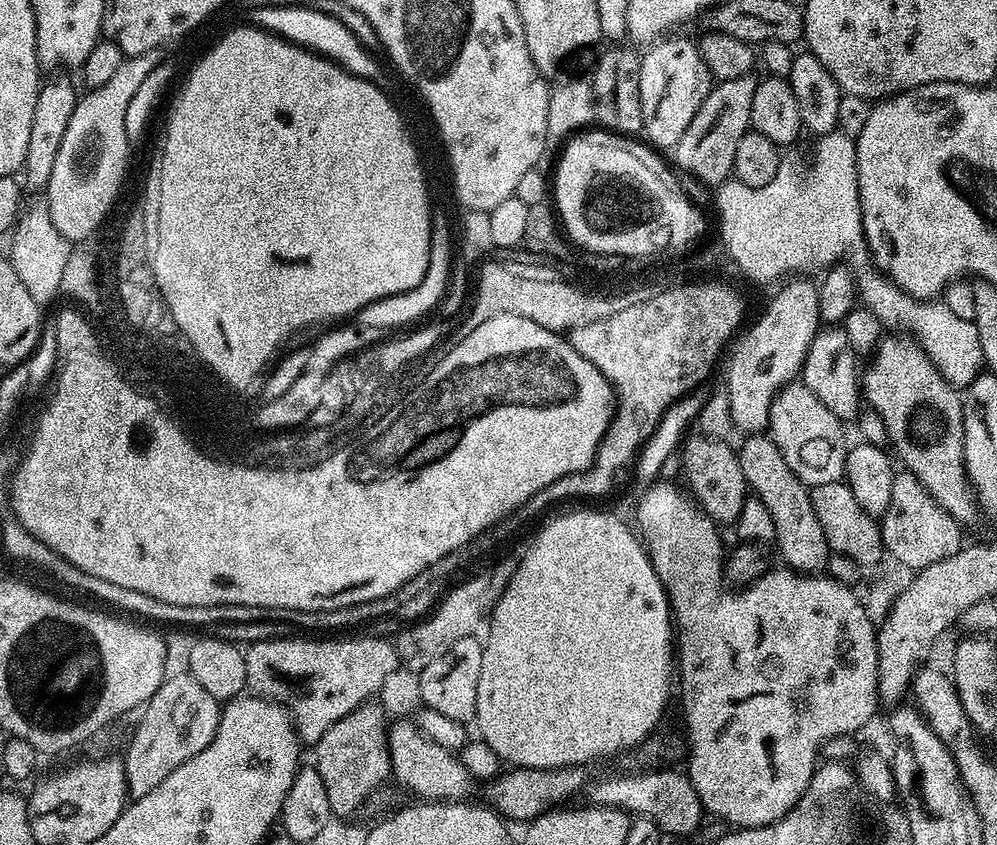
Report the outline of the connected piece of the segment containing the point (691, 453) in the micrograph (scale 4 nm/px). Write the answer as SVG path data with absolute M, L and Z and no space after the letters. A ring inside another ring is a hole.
M689 435L682 444L684 452L684 476L688 479L687 491L701 512L704 512L717 525L735 525L742 506L748 501L750 489L742 474L737 449L724 440L711 440L706 435ZM692 491L692 492L691 492Z

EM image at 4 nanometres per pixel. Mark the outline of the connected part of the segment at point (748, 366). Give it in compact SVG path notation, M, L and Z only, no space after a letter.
M800 278L779 285L780 293L765 306L764 313L749 326L748 333L731 345L726 391L730 398L732 427L737 433L760 434L769 427L770 406L774 398L801 375L806 350L810 350L810 342L814 342L821 327L817 285L796 279Z

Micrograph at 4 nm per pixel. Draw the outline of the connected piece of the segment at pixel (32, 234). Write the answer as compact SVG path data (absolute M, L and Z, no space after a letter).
M42 204L30 210L25 209L21 213L10 239L12 239L10 259L18 273L18 278L25 283L30 298L36 304L46 306L46 303L61 291L62 274L71 252L71 243L54 226L47 207Z

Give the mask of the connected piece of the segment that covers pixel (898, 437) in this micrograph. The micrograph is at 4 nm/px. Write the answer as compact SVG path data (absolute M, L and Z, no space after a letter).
M888 334L881 339L880 345L876 351L872 353L870 359L867 361L868 369L863 369L862 372L862 396L866 401L867 407L880 415L884 428L888 431L888 444L891 451L894 453L895 459L900 460L905 469L918 478L918 482L922 482L922 486L926 486L926 490L930 493L942 507L944 507L961 526L968 526L978 517L978 505L972 494L972 486L968 482L968 475L964 469L964 402L961 393L950 382L946 382L946 378L942 378L942 374L934 366L931 358L924 353L920 345L907 334Z

